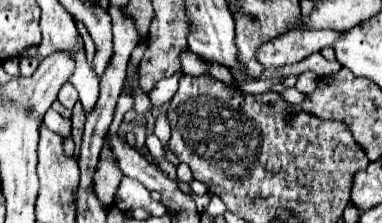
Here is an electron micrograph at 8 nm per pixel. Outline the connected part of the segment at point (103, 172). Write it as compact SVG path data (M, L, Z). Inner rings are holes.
M107 140L100 152L100 164L96 166L96 176L92 180L92 190L96 192L96 198L102 204L110 206L114 202L114 196L118 192L122 178L124 174L120 174L120 166L116 164L116 158L112 156L112 148Z

